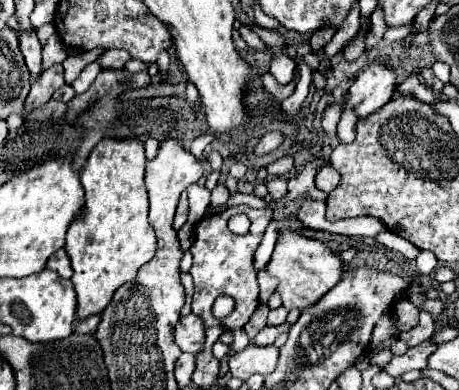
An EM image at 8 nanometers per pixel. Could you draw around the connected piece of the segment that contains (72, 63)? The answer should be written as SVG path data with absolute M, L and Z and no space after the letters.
M97 48L97 50L91 50L91 52L81 52L81 54L75 54L75 56L67 56L67 60L63 62L63 68L65 68L65 84L71 84L79 74L81 70L95 62L97 56L103 52L103 48Z

